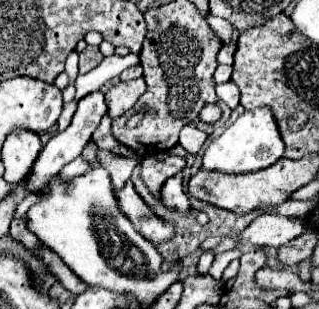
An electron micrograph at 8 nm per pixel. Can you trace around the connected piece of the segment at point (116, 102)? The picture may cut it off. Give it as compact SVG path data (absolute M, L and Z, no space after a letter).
M142 77L128 81L128 83L114 85L106 93L106 105L108 105L108 113L112 115L112 119L130 111L144 91L146 91L146 81L142 81Z

